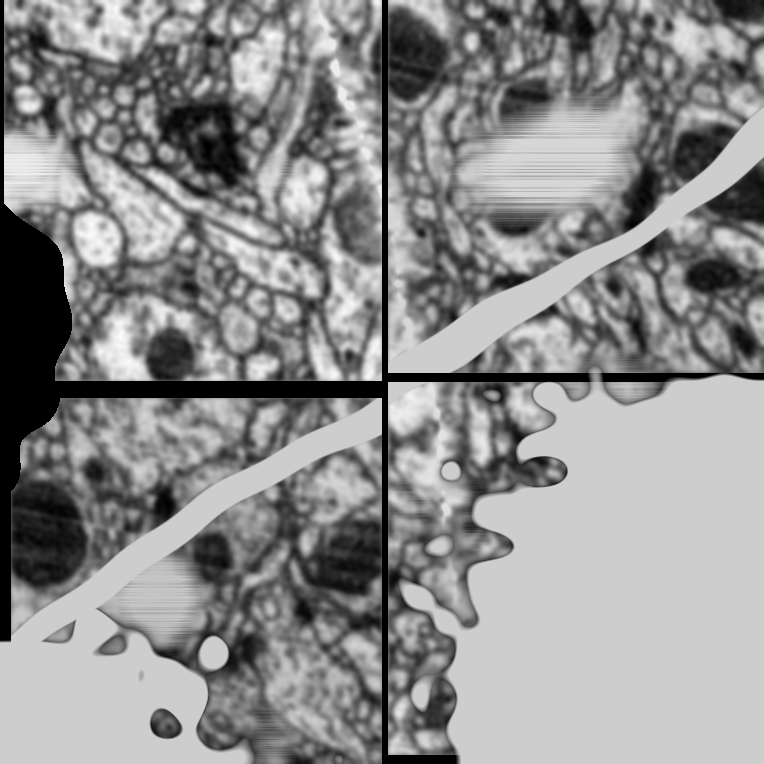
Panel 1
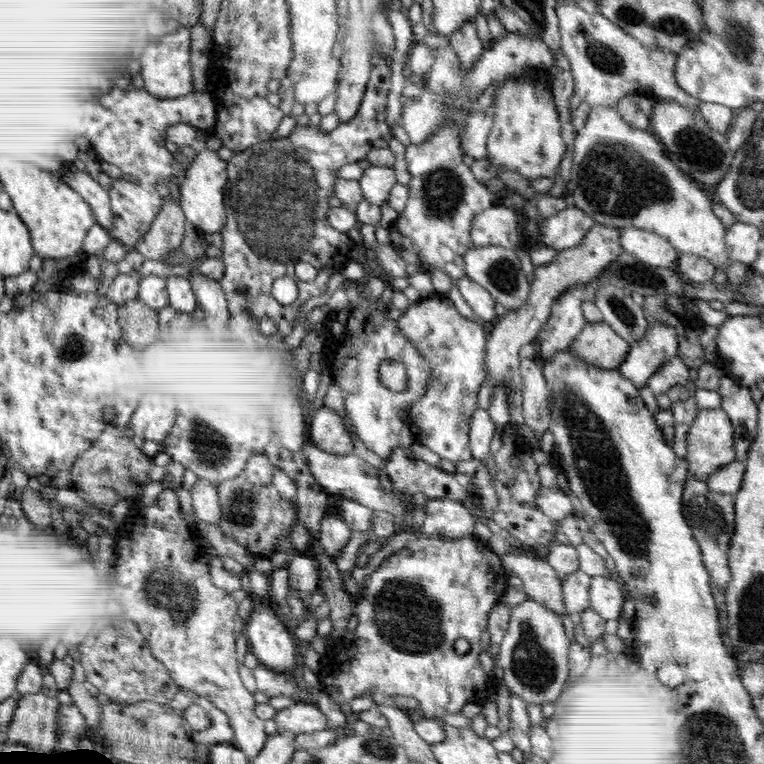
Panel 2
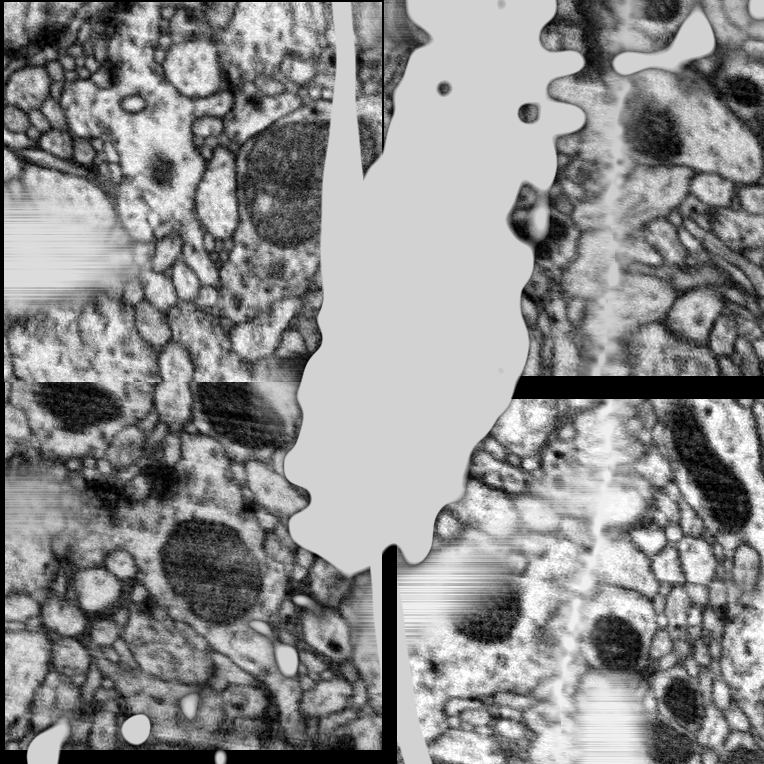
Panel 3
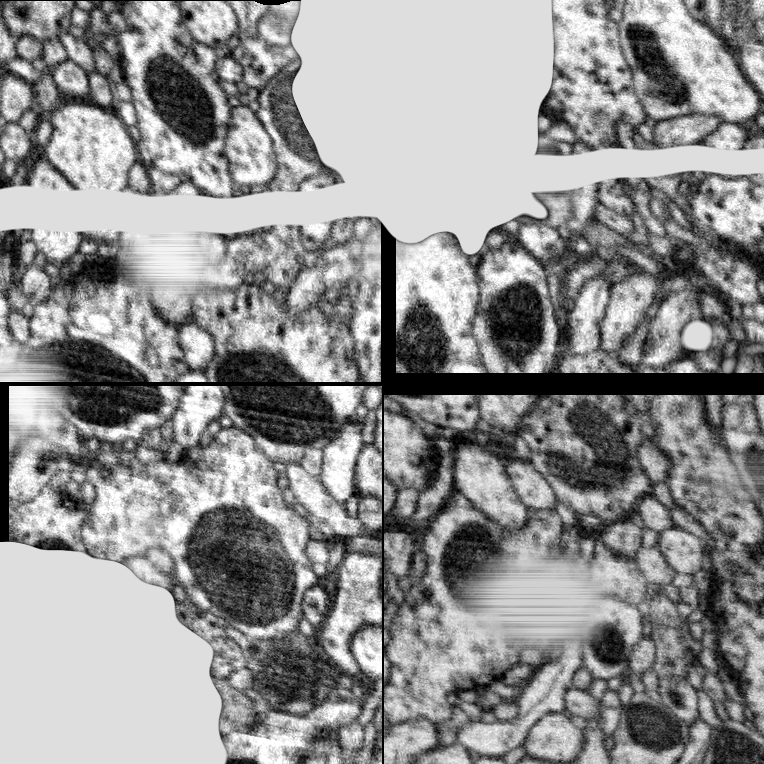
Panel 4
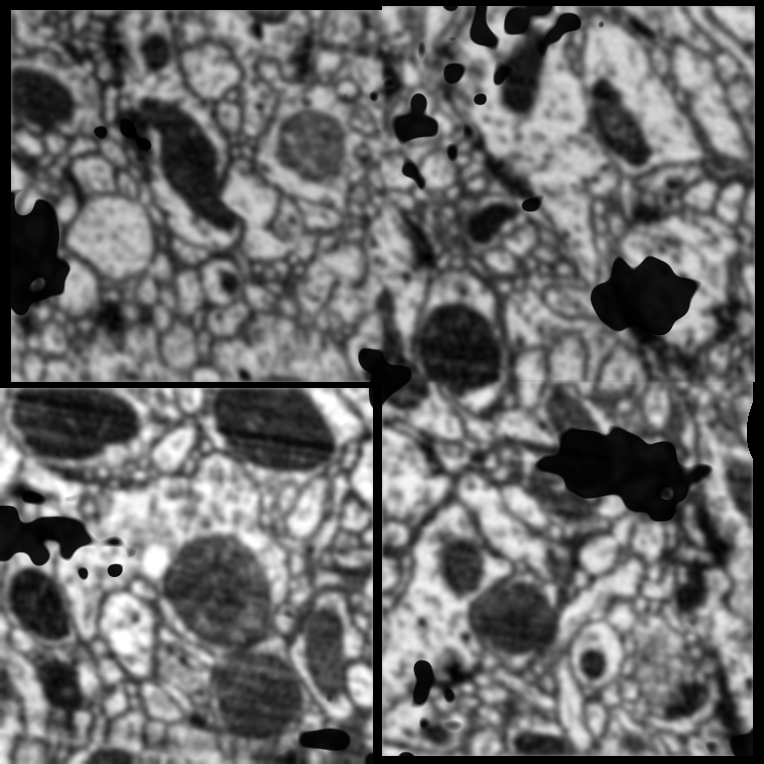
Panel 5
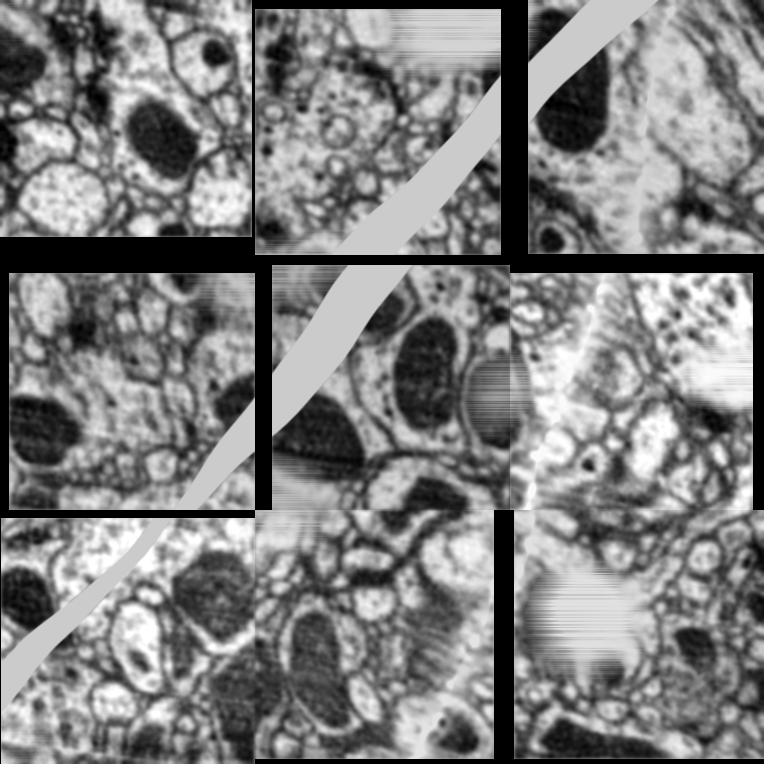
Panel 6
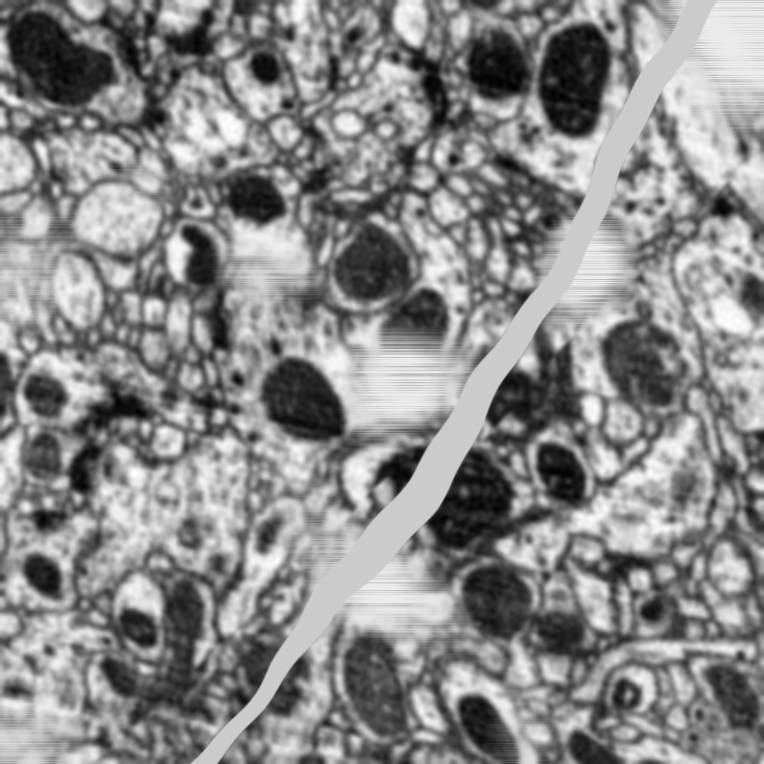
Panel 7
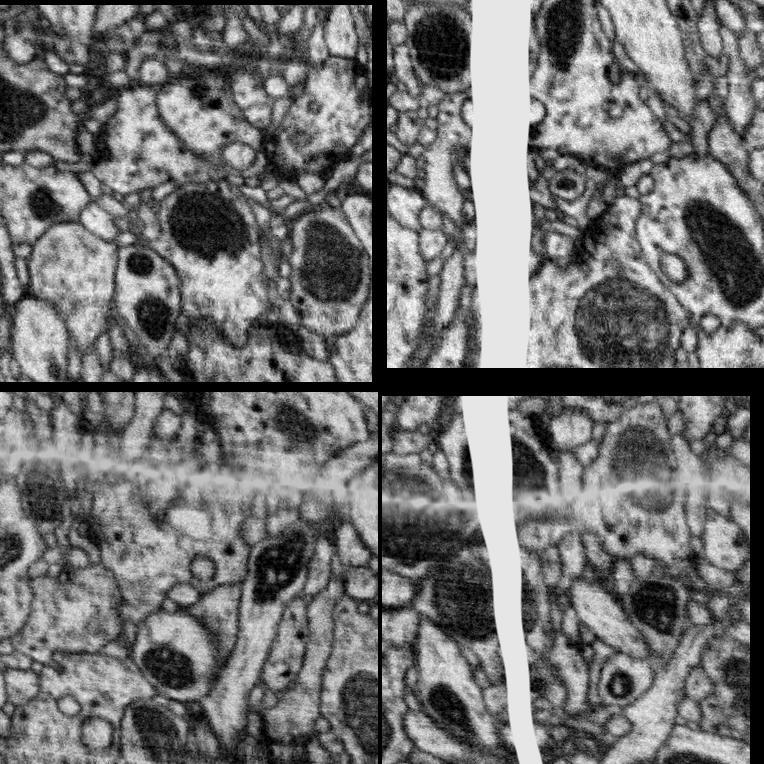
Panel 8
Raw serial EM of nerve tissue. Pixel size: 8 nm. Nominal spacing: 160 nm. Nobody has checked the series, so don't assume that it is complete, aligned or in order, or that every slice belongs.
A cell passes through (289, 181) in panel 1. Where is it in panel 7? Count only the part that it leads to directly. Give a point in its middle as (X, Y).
(258, 213)

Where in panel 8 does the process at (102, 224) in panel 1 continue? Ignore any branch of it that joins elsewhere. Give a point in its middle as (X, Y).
(40, 341)

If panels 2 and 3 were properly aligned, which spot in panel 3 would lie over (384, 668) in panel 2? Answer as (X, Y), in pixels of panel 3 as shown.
(459, 661)

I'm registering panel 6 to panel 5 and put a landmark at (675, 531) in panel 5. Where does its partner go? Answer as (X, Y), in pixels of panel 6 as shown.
(725, 552)

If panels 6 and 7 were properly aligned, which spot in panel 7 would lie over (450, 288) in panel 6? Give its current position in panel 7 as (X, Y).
(441, 261)

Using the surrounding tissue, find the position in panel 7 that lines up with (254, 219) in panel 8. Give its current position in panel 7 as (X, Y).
(301, 200)

